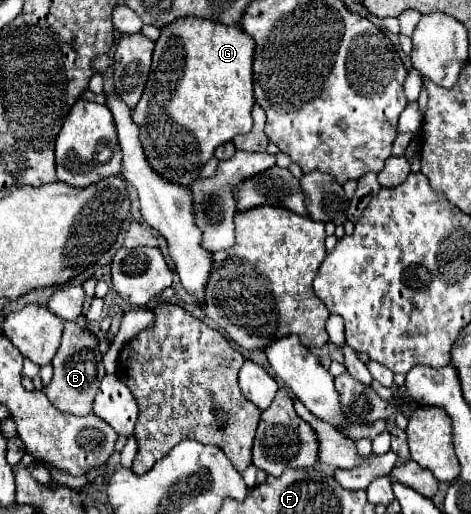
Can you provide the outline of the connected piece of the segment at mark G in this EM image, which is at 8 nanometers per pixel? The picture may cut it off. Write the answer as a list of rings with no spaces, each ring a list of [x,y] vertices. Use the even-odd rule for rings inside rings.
[[[184,16],[160,30],[144,94],[134,108],[152,168],[170,182],[192,184],[216,146],[252,128],[254,38],[236,24]]]

